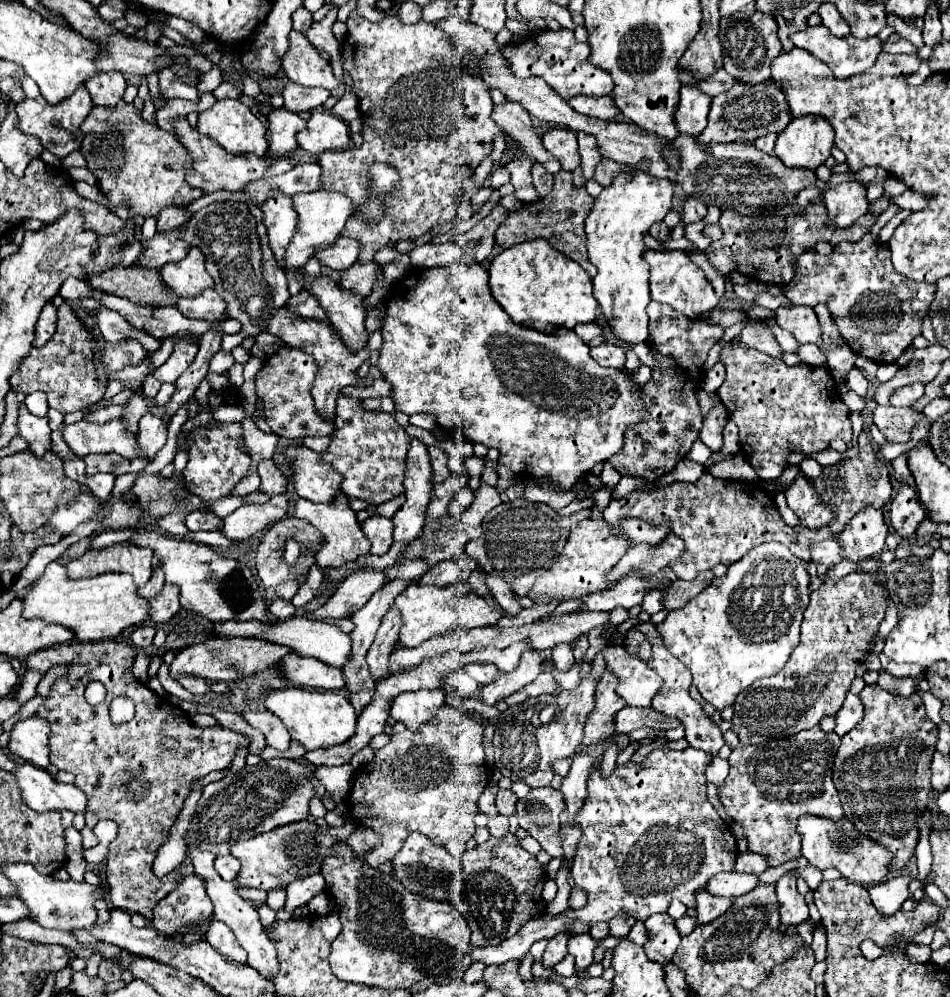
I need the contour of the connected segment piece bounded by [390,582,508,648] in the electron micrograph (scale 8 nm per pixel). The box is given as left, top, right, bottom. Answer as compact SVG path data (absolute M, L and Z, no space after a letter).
M460 582L460 586L444 586L444 590L440 590L436 586L420 588L416 584L412 584L400 596L396 596L396 600L390 604L390 610L400 612L400 616L402 616L402 628L400 628L398 640L394 642L394 646L402 646L402 648L414 648L420 642L424 642L432 636L452 632L454 628L494 626L502 616L508 614L500 606L492 608L490 604L486 604L486 600L482 596L474 594L466 582Z

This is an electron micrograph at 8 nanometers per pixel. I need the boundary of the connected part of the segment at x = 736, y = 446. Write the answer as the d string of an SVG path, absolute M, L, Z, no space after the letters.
M726 420L724 426L724 450L720 450L720 454L724 458L736 454L740 450L740 442L738 442L738 426L732 420Z

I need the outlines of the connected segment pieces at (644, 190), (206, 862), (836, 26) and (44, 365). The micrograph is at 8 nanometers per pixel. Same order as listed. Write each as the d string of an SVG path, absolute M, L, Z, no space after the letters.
M638 166L628 168L628 174L616 174L612 184L594 198L594 206L586 218L586 248L588 260L598 268L598 274L592 280L594 298L598 300L606 322L622 340L640 344L648 338L646 306L650 302L648 264L642 258L646 250L644 236L654 222L660 222L672 210L674 182L650 176Z
M194 844L188 846L188 858L192 860L192 866L194 866L194 874L200 876L204 880L204 888L206 888L206 894L208 898L212 900L214 904L214 918L228 924L232 928L232 932L236 934L236 940L238 944L248 952L248 966L252 966L254 970L258 970L264 978L270 978L274 972L276 972L276 948L272 946L272 942L268 940L268 936L264 934L264 926L260 924L260 918L258 918L258 912L252 908L252 904L248 900L244 900L238 890L234 888L236 884L234 882L226 882L222 880L216 870L214 870L214 854L210 854L208 850L202 850Z
M822 4L822 6L818 8L818 14L820 14L822 22L826 24L826 28L828 28L834 36L842 38L842 36L850 34L848 24L844 22L844 18L840 16L840 12L836 10L836 6L834 6L834 4Z
M64 302L58 308L58 324L54 336L46 342L44 348L30 350L30 358L24 358L20 368L11 376L10 386L24 394L32 394L36 390L44 392L48 396L48 406L60 410L62 414L84 410L90 404L102 400L106 392L106 386L98 382L96 368L92 364L92 348L94 342L90 334L84 330L72 308Z

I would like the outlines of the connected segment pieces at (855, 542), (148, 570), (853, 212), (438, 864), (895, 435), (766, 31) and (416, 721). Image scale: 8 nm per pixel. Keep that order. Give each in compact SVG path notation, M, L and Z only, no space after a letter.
M862 508L844 528L836 540L842 542L844 558L858 562L884 552L884 540L888 536L888 524L884 520L884 508Z
M112 544L102 550L90 550L82 558L68 562L68 578L90 578L106 572L128 572L134 578L134 584L142 588L152 576L154 554L148 548L140 546L118 546Z
M842 182L828 192L824 192L824 204L828 208L830 218L840 226L852 226L860 216L868 212L866 186L862 182Z
M412 832L398 854L390 860L392 864L392 876L404 884L404 888L412 894L420 894L430 900L448 900L448 886L452 880L462 872L462 862L454 858L444 846L436 846L428 836Z
M878 406L874 410L874 424L886 436L888 442L910 442L914 426L924 418L924 412L914 408L896 408L896 406Z
M756 10L752 16L746 16L740 20L722 18L718 36L722 44L724 68L728 74L748 84L760 84L764 82L764 78L770 78L770 62L782 52L782 44L778 38L778 26L770 14Z
M418 690L400 694L390 710L394 722L404 724L410 730L418 730L424 722L432 720L444 706L444 690Z

